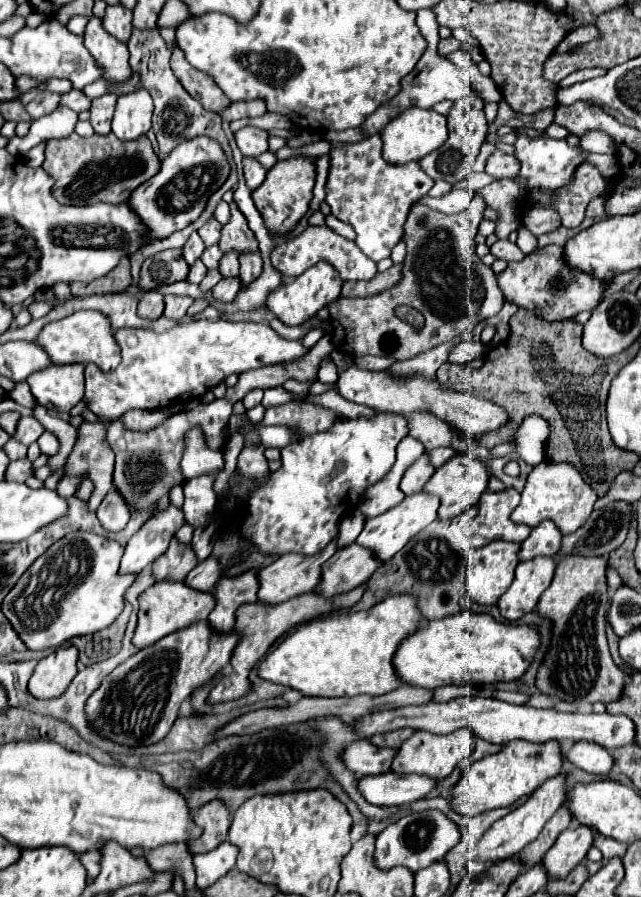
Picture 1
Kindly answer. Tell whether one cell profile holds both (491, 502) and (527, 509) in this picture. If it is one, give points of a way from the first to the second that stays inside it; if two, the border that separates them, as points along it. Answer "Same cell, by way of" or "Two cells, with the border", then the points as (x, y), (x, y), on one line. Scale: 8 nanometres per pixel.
Two cells, with the border (520, 492), (520, 503), (511, 513), (510, 518), (513, 523), (532, 528)

